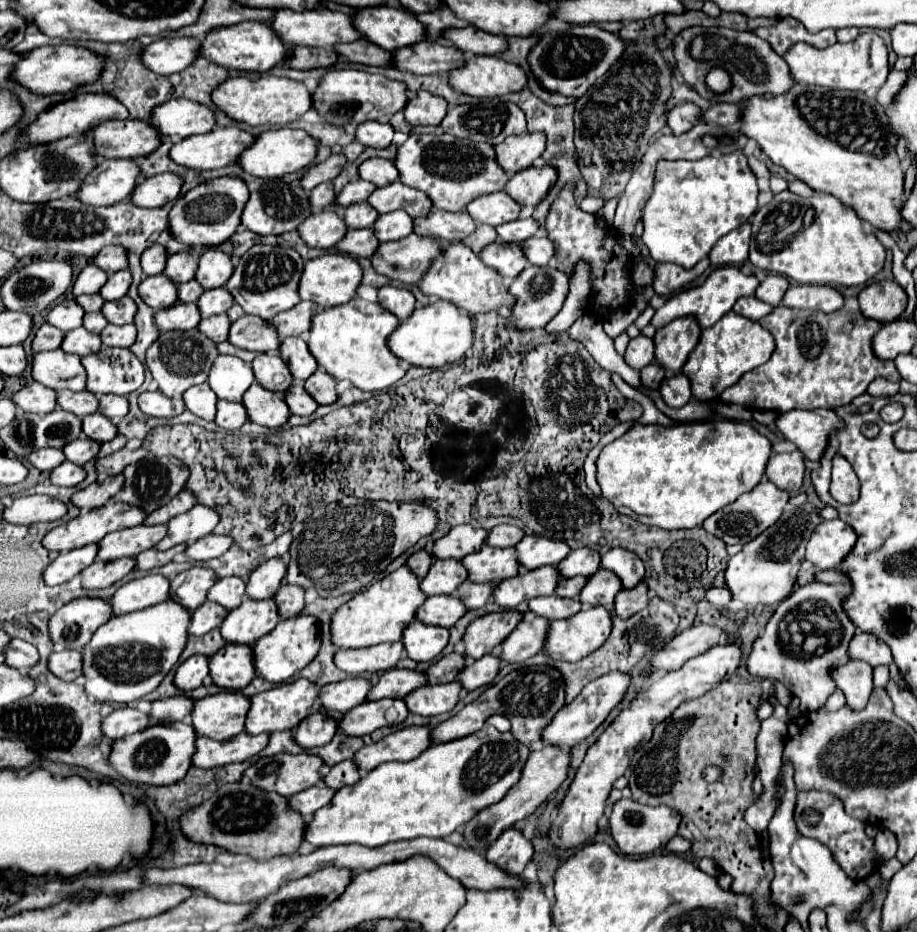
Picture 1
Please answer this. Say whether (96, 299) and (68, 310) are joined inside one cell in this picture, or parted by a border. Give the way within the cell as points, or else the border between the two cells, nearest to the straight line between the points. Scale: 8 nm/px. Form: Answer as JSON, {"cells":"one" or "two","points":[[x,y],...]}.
{"cells":"two","points":[[75,299],[78,301],[79,307],[82,307],[83,311],[86,311],[87,313]]}

